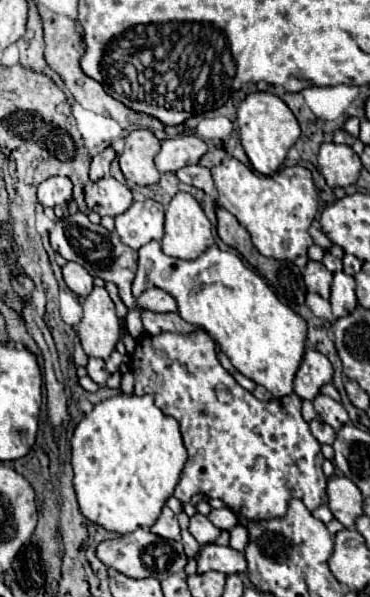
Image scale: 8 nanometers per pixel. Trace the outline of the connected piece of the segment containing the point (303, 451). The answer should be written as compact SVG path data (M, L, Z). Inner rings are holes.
M197 332L197 334L189 334L189 336L181 336L181 334L157 334L157 336L151 336L151 334L143 334L139 340L137 340L137 346L135 346L135 352L131 354L131 372L135 376L135 390L133 394L135 396L145 396L145 394L155 394L155 404L169 416L173 416L177 422L179 422L179 428L181 428L181 436L183 436L183 444L187 448L187 464L185 464L185 470L183 470L183 476L181 476L181 482L177 484L175 488L175 498L181 500L181 502L189 502L193 494L197 492L203 492L203 494L209 494L211 498L221 498L229 504L229 508L237 514L237 516L247 516L249 520L269 520L269 518L281 518L285 516L287 512L287 504L289 500L293 498L299 498L309 510L315 510L317 506L321 504L327 504L327 492L325 492L325 484L327 484L327 478L321 470L321 464L323 464L323 454L321 454L321 444L313 438L313 434L309 432L309 424L303 420L301 416L301 398L291 392L283 398L271 398L267 402L263 400L257 400L249 390L245 390L243 386L239 386L235 382L235 378L219 364L217 356L215 356L215 342L211 336L207 336L205 332Z

